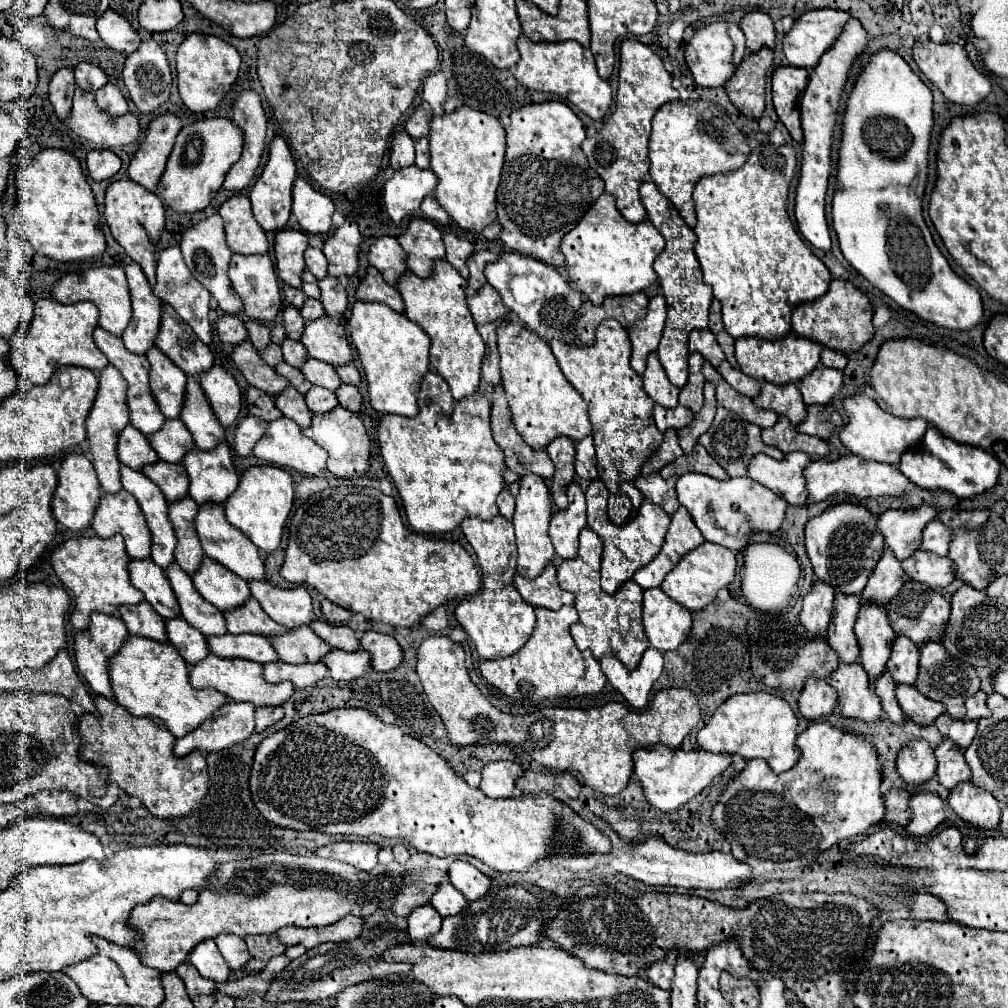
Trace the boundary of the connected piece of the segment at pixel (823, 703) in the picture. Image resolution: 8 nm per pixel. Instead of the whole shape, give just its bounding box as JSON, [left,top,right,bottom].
[798,679,838,719]

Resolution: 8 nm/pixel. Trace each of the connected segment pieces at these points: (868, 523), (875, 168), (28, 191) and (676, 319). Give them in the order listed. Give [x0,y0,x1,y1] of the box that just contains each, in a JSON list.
[[806,501,884,593],[832,49,982,331],[16,149,106,261],[640,183,712,387]]

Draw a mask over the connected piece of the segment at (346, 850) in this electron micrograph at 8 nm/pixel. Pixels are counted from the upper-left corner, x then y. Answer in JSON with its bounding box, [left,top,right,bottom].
[318,841,380,871]

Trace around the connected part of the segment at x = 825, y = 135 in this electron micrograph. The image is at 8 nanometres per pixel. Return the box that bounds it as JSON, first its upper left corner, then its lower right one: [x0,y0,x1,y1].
[794,19,866,251]

